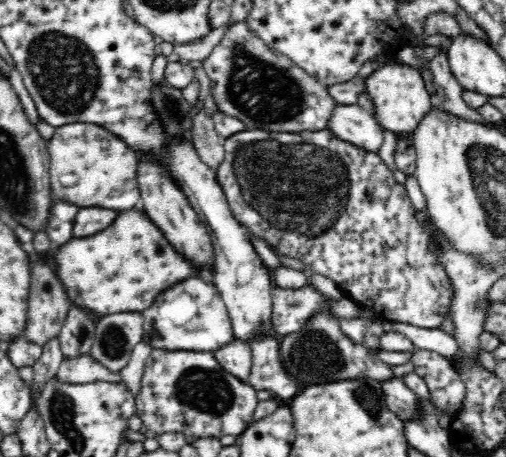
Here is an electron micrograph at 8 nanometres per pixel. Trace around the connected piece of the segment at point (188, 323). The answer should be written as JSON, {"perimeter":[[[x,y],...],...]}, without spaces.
{"perimeter":[[[197,276],[175,283],[158,295],[154,305],[141,312],[145,319],[143,341],[154,349],[213,353],[235,339],[226,304],[218,288]]]}

